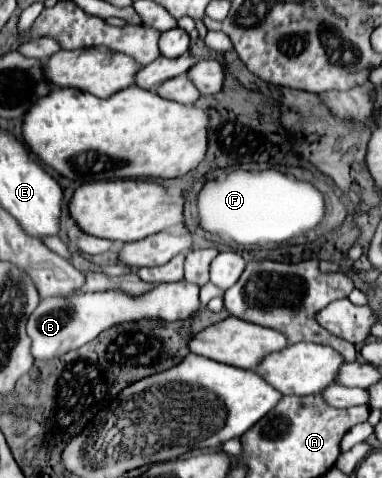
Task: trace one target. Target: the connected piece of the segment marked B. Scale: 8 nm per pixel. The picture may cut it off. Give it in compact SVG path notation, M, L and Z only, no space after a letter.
M186 279L176 281L176 283L158 283L154 289L142 293L142 295L128 295L126 291L112 289L112 291L94 291L94 293L78 293L74 297L52 297L52 299L42 299L36 311L30 315L26 331L32 339L32 355L34 359L52 359L56 355L64 355L72 349L78 349L86 345L88 341L96 339L102 331L130 323L130 321L142 321L142 319L162 319L162 321L180 321L196 315L202 309L200 297L198 297L200 287L196 283L188 283Z

